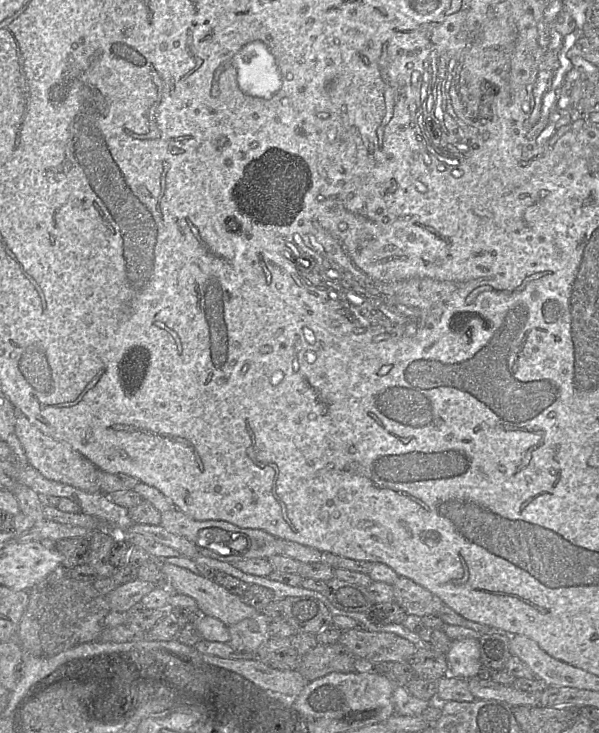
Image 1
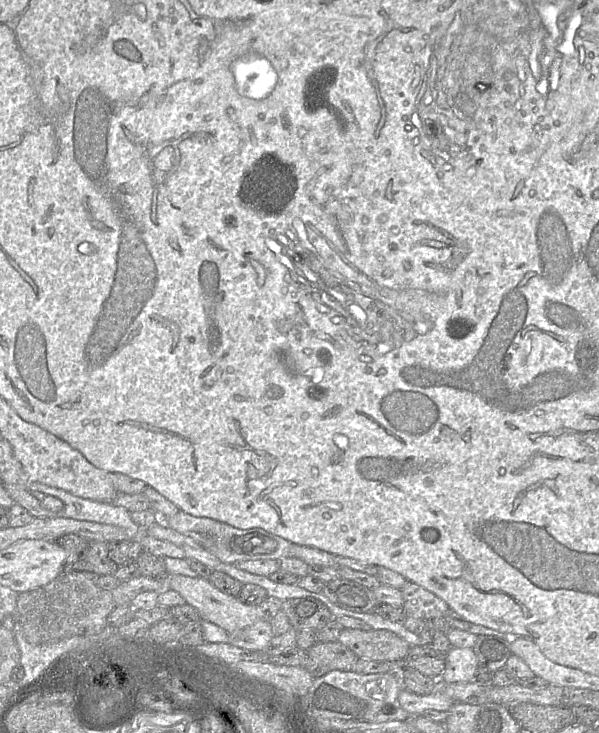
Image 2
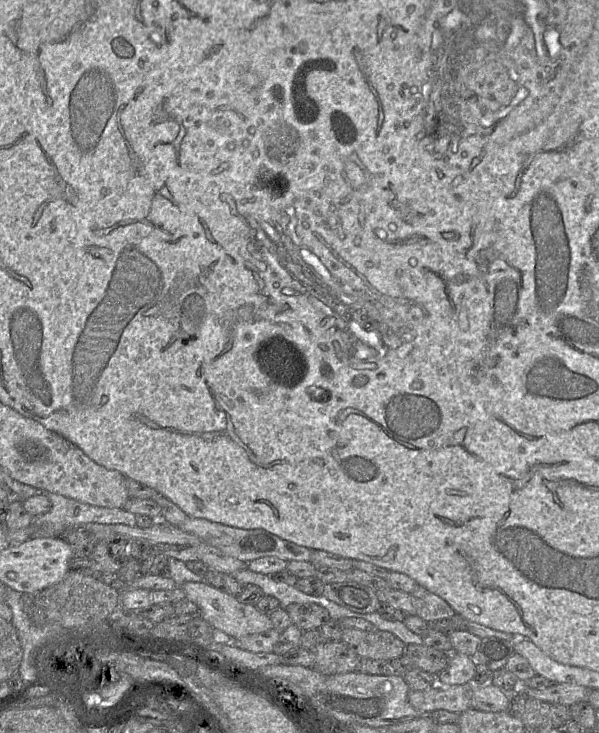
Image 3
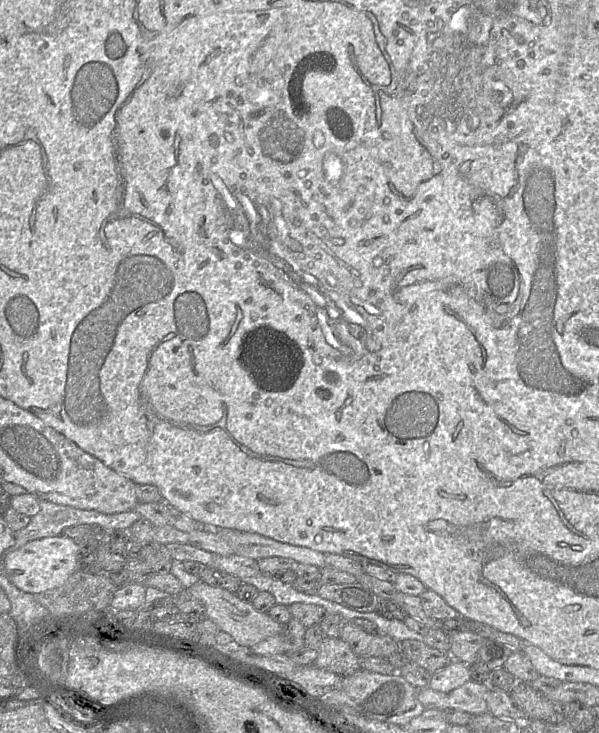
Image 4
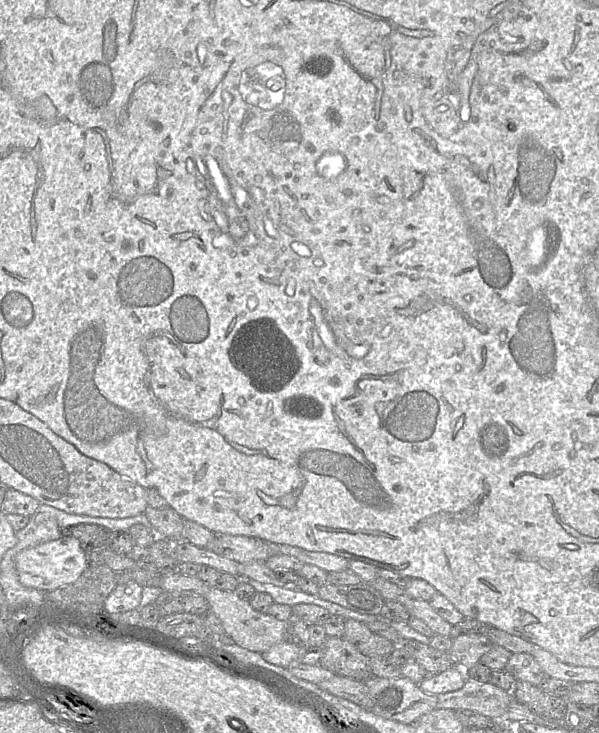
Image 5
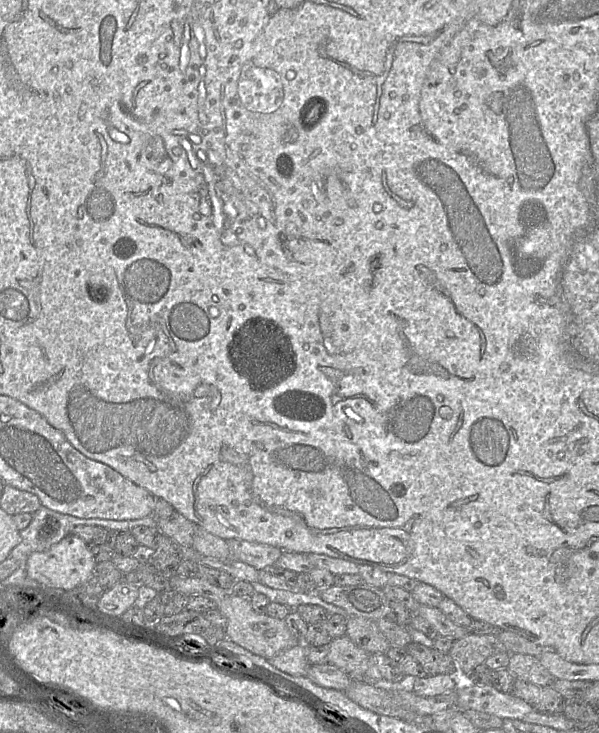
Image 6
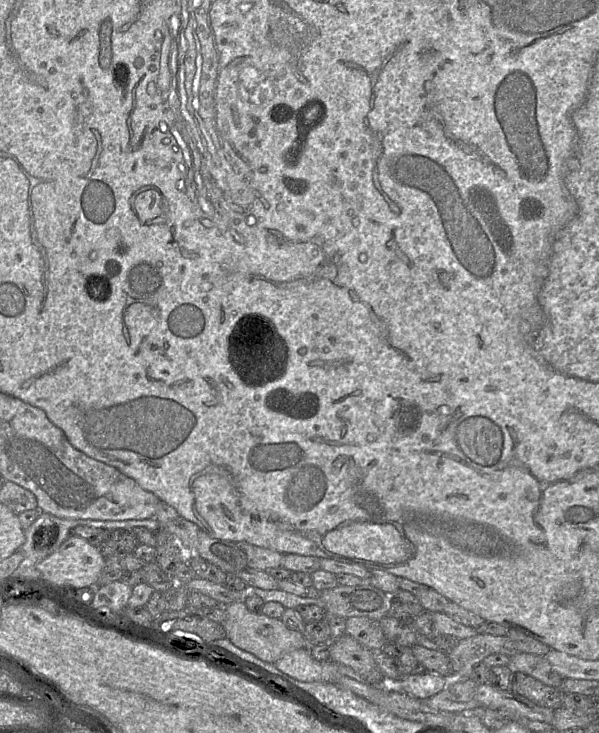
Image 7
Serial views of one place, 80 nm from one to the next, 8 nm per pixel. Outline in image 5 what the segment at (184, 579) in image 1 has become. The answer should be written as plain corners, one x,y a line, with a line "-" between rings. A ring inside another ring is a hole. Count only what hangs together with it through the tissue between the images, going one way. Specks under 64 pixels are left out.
211,588
205,598
209,603
209,609
221,621
224,633
233,640
234,644
256,653
263,653
286,640
286,621
277,620
268,613
254,610
249,601
239,598
235,592

